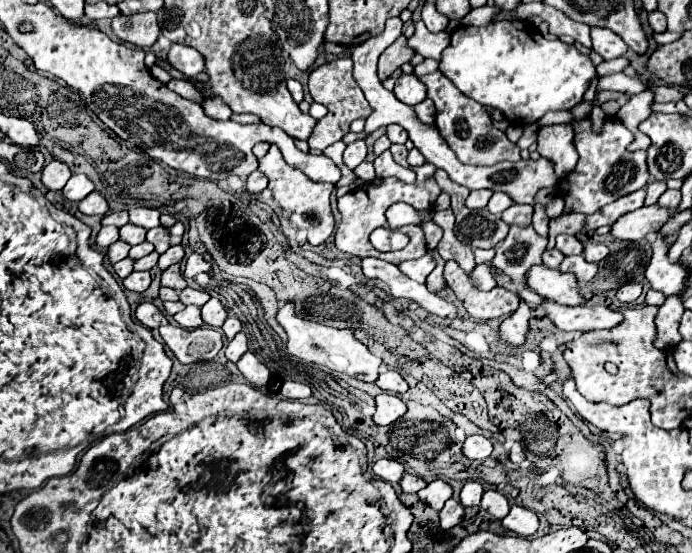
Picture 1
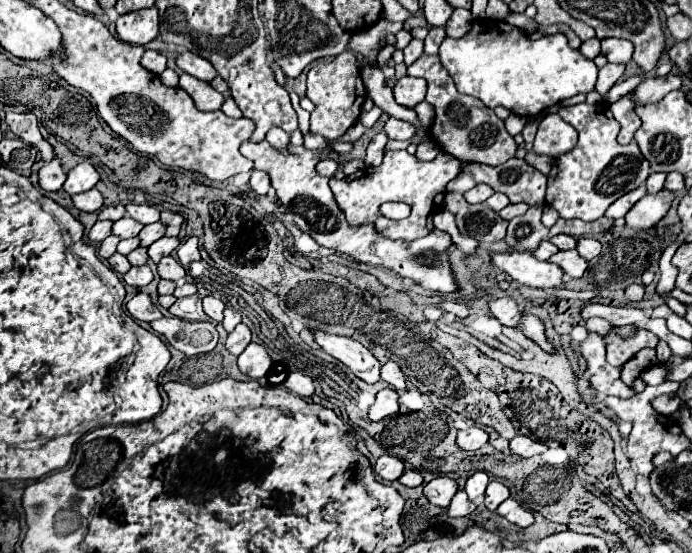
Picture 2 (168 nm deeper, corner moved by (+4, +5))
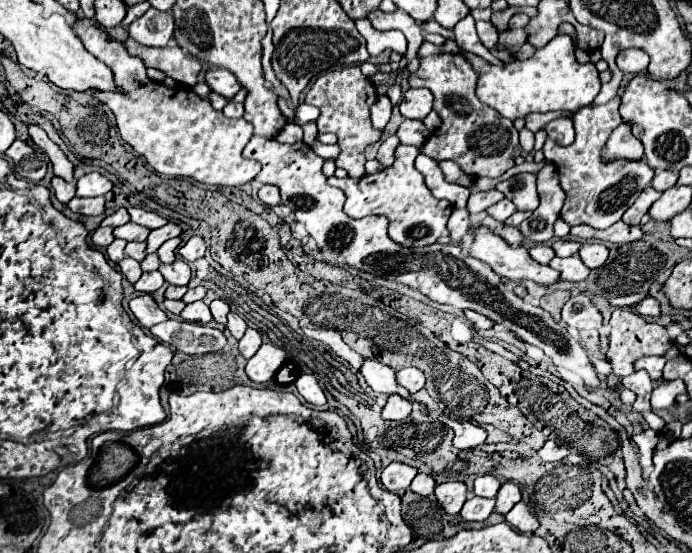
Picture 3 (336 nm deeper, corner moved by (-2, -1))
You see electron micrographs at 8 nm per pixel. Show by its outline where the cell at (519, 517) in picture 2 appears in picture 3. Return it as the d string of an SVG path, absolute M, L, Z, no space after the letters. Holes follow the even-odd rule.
M523 501L517 503L517 505L505 515L505 519L507 519L507 523L509 523L511 527L519 529L521 533L533 533L533 531L539 527L539 521L535 519L535 515L529 513L529 509L527 509L527 505L525 505Z

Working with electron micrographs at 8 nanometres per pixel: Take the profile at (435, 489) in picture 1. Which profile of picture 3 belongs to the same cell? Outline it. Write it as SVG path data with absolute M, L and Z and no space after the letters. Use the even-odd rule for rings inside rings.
M459 481L441 483L435 487L435 497L447 513L457 515L467 499L467 487L465 487L465 483L459 483Z

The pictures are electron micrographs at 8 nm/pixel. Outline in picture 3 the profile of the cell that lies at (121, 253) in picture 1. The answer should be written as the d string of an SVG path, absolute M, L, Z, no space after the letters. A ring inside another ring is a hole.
M115 239L115 241L107 247L107 257L109 257L113 263L119 263L119 261L125 257L125 255L123 255L125 245L127 245L127 241L123 241L123 239Z

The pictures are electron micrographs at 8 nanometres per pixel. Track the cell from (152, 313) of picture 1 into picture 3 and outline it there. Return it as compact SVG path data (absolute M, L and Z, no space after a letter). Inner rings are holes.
M141 295L141 297L131 299L129 301L129 309L133 311L133 315L139 321L139 325L145 327L145 329L149 329L149 327L153 327L157 323L167 321L165 311L161 311L157 307L157 303L155 303L155 299L151 295Z

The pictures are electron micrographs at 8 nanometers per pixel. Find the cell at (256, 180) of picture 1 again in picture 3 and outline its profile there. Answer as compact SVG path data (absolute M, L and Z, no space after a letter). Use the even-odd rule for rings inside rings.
M263 185L263 187L259 189L259 199L261 199L265 205L273 207L273 205L279 203L279 189L277 189L275 185Z

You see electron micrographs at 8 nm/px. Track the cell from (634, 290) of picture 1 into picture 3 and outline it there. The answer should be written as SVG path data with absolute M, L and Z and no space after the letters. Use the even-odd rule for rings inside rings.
M645 297L643 301L639 301L639 303L635 305L635 311L637 311L639 315L643 315L643 317L657 317L657 315L661 315L659 301L653 299L653 297Z

